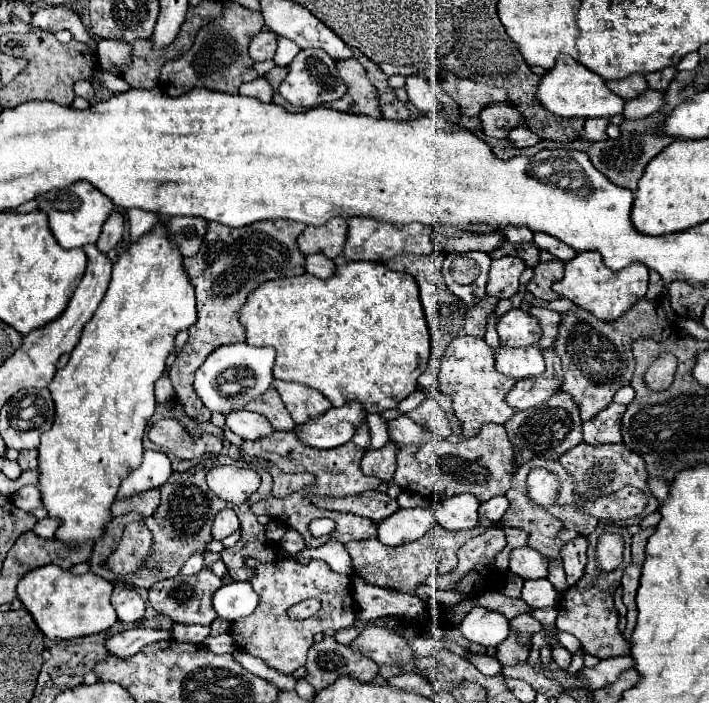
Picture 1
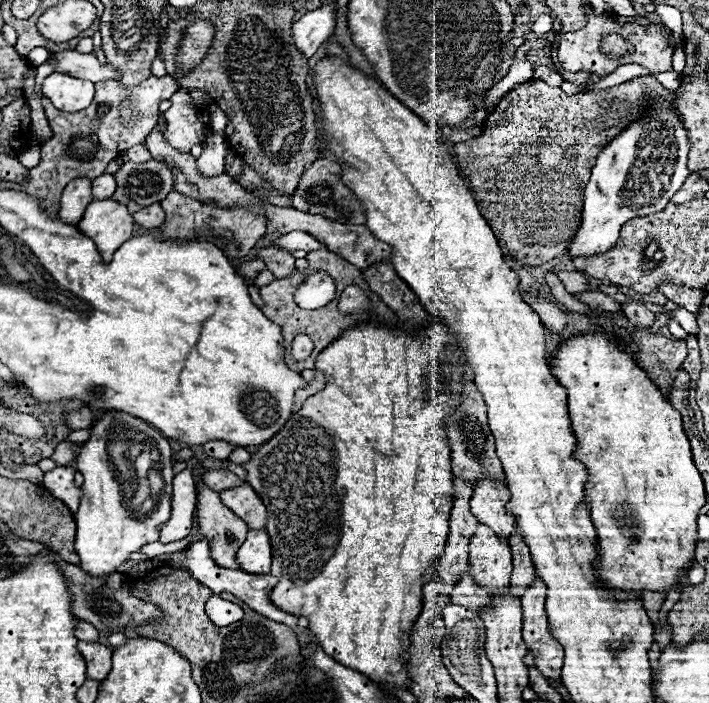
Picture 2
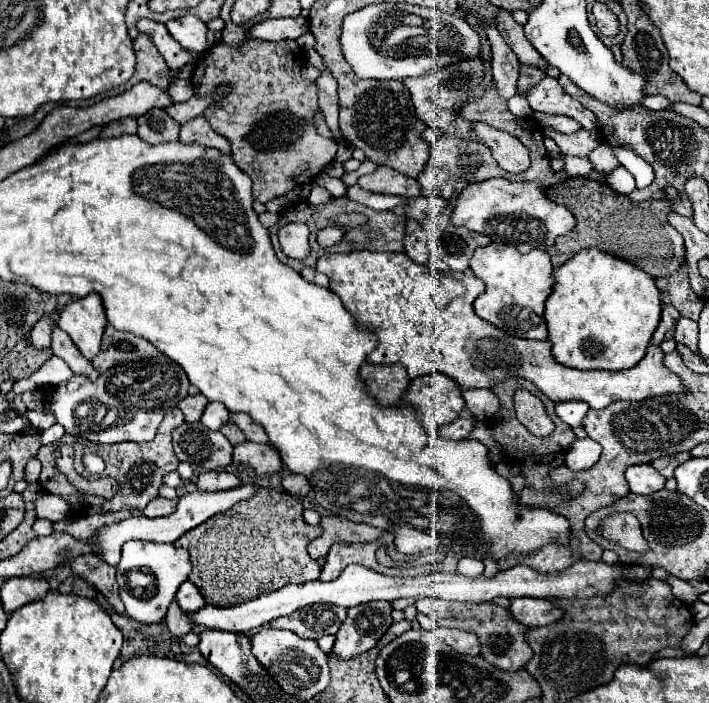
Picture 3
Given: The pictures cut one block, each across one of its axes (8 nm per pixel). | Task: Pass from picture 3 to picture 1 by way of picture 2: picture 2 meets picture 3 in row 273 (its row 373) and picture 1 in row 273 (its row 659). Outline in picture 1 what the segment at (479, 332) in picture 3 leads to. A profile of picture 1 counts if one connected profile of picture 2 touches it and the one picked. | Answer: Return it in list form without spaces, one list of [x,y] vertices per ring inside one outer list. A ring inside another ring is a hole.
[[[346,262],[336,266],[334,276],[320,280],[312,274],[302,274],[294,276],[294,278],[282,278],[282,280],[274,280],[274,282],[264,282],[262,286],[258,286],[258,290],[254,290],[250,294],[250,298],[246,300],[246,308],[242,308],[240,314],[240,322],[246,328],[246,342],[256,346],[256,344],[266,344],[266,346],[274,346],[276,348],[276,364],[274,364],[274,378],[278,380],[286,380],[286,382],[298,382],[298,384],[306,384],[318,392],[322,392],[332,406],[342,406],[350,400],[356,400],[362,404],[362,410],[366,414],[380,414],[384,410],[396,408],[400,400],[404,400],[406,396],[410,396],[416,386],[418,386],[418,376],[428,368],[428,360],[430,360],[430,350],[432,350],[432,342],[430,342],[430,330],[424,318],[424,310],[420,304],[420,294],[418,294],[418,284],[414,282],[414,278],[406,272],[394,272],[390,268],[386,268],[380,262]]]

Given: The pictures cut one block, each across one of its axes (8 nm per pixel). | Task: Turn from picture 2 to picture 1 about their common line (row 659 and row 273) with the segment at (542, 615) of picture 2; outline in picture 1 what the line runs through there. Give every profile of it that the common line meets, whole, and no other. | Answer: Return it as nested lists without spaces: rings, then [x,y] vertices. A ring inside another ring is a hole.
[[[552,260],[552,262],[540,262],[534,268],[534,276],[532,280],[526,284],[526,290],[532,292],[536,298],[540,300],[558,300],[560,296],[552,290],[552,284],[562,280],[564,274],[564,264],[560,260]]]

